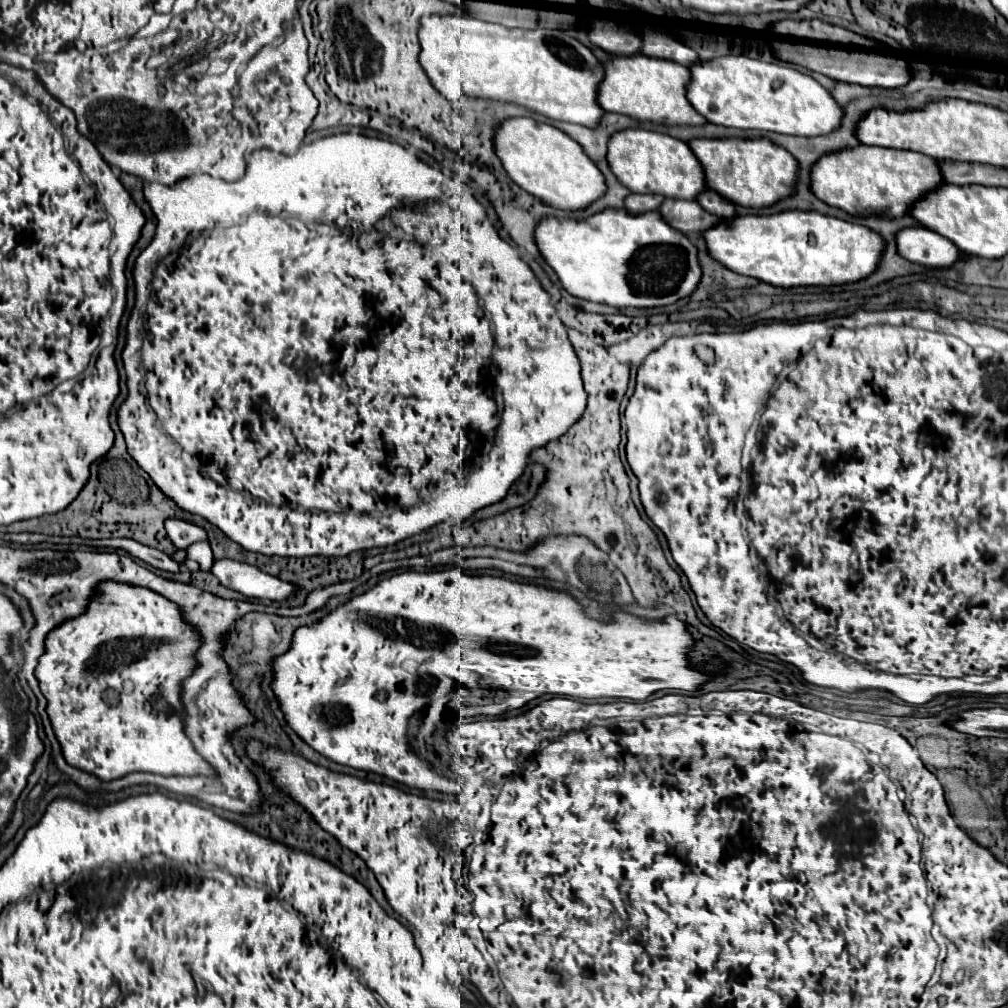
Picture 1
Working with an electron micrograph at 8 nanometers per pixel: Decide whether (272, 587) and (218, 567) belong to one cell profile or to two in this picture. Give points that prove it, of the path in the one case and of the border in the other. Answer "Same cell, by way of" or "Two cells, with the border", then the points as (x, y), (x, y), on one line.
Same cell, by way of (243, 577)

